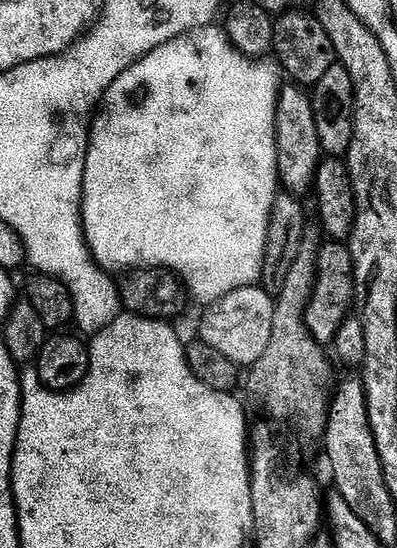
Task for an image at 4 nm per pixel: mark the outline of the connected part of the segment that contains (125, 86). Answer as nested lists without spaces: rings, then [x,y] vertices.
[[[221,26],[184,32],[179,38],[151,50],[151,54],[132,64],[126,70],[125,76],[117,80],[117,88],[109,92],[109,104],[105,104],[107,118],[97,120],[97,132],[93,132],[93,152],[89,152],[88,176],[81,191],[81,227],[85,229],[85,240],[89,243],[89,251],[93,253],[96,264],[109,274],[135,268],[168,270],[184,285],[188,295],[192,299],[194,296],[201,306],[214,304],[216,300],[221,300],[240,288],[254,287],[261,280],[268,222],[273,200],[279,193],[275,114],[277,96],[282,87],[283,73],[280,67],[269,58],[245,56],[232,44]]]

